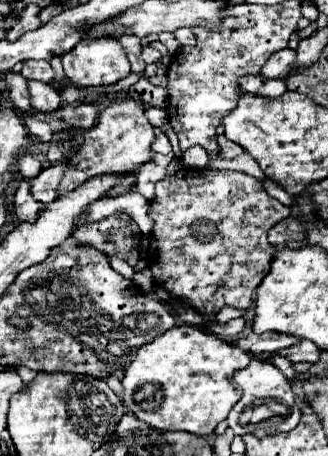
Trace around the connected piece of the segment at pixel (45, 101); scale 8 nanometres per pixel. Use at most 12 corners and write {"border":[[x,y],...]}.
{"border":[[30,80],[30,102],[38,112],[58,110],[58,92]]}

